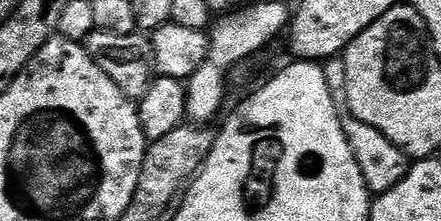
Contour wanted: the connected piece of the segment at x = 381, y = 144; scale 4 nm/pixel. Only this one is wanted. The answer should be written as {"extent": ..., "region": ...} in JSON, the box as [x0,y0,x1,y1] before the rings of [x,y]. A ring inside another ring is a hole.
{"extent":[324,56,408,195],"region":[[[341,56],[329,58],[325,62],[324,79],[328,79],[328,91],[332,91],[332,103],[336,103],[338,118],[344,127],[344,135],[348,139],[348,147],[352,147],[352,155],[356,163],[360,163],[360,175],[364,175],[364,183],[368,191],[371,195],[381,195],[392,191],[392,187],[396,187],[396,183],[400,183],[400,179],[406,177],[408,168],[406,153],[400,151],[400,147],[396,147],[396,143],[389,141],[380,131],[376,131],[376,127],[368,123],[360,123],[360,119],[352,115],[346,98],[346,72]]]}

